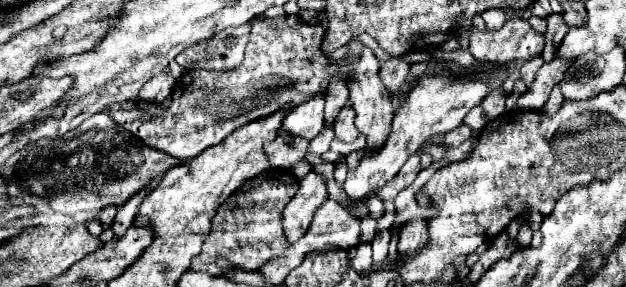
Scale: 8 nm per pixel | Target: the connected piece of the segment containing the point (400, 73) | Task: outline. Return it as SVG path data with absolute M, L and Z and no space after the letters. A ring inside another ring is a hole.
M390 59L380 67L380 79L384 79L384 85L391 94L397 94L407 80L410 65L403 60Z

